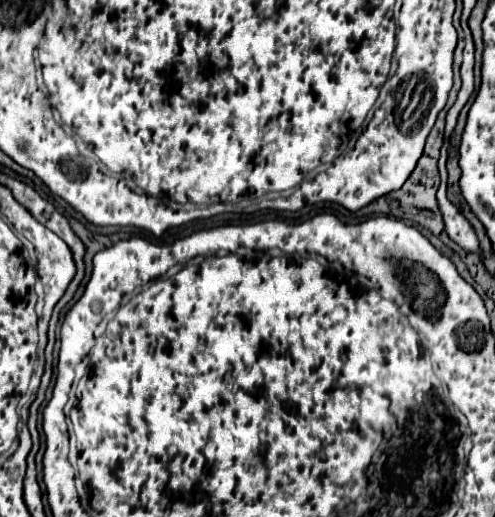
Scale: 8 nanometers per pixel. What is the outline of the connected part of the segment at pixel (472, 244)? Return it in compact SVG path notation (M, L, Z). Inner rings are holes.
M448 141L442 145L440 149L440 159L438 159L438 171L440 171L440 187L438 187L438 209L444 217L444 231L446 235L456 243L460 245L464 251L478 251L478 239L474 235L474 229L472 225L468 223L468 219L446 199L446 151L448 151Z

